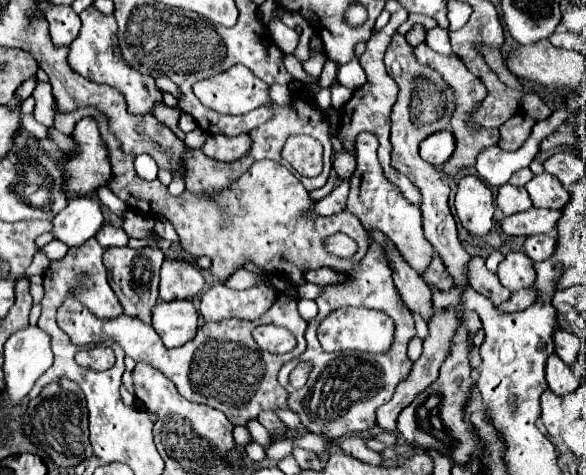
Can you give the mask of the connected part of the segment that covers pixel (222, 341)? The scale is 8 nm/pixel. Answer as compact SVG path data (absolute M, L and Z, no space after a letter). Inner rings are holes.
M279 294L271 310L265 312L265 316L261 316L259 320L249 322L231 318L221 322L205 322L197 330L197 336L179 348L165 348L157 332L153 332L149 324L141 324L141 320L137 318L119 314L117 318L103 320L73 298L65 300L65 304L59 308L57 322L63 328L63 332L73 340L73 344L79 346L91 342L99 344L107 338L115 340L125 350L125 354L131 356L135 362L147 362L153 364L157 370L161 370L177 386L181 396L185 396L191 402L209 404L221 410L235 426L247 426L249 420L257 420L257 414L261 410L275 410L275 408L289 410L287 390L279 386L277 374L285 362L299 356L307 346L305 342L307 322L297 312L297 300L285 294ZM261 324L275 324L289 328L299 340L297 348L289 354L271 354L261 350L251 336L251 332Z

